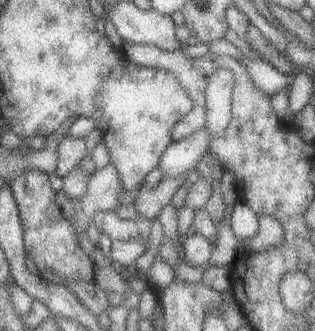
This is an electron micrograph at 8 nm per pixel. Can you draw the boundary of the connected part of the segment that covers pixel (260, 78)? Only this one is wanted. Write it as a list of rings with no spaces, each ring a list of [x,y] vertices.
[[[244,57],[239,63],[245,66],[252,84],[269,97],[281,89],[290,87],[287,75],[277,71],[263,59]]]

